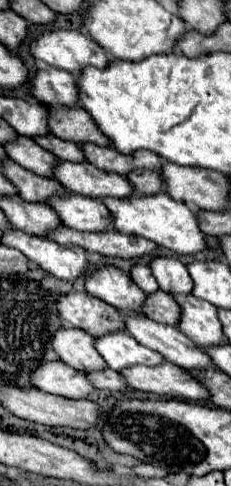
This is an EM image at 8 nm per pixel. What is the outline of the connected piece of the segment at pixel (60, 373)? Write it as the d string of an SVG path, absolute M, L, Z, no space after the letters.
M62 361L42 363L32 373L32 383L46 393L68 399L88 399L96 391L94 387L90 387L90 381L84 373L74 371Z

